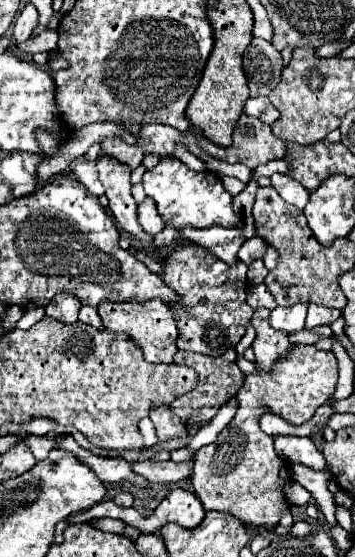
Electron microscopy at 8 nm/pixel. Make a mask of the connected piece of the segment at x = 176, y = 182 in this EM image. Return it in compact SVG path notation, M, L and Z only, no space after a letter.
M163 158L153 170L143 176L143 188L149 198L155 200L159 216L165 220L165 228L155 234L155 246L163 248L173 242L173 246L185 242L183 228L235 228L239 218L231 208L231 194L223 188L221 178L215 172L193 172L177 158Z

